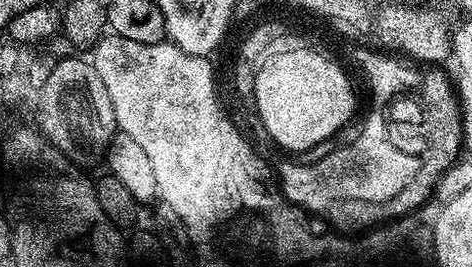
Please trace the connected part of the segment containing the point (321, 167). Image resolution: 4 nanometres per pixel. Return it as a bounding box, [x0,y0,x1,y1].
[278,115,422,215]

